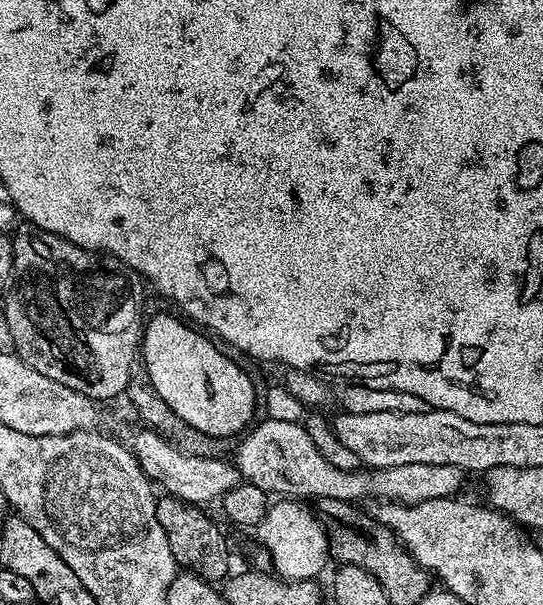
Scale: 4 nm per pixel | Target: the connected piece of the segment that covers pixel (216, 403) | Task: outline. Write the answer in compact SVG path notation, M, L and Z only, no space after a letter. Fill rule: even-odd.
M154 316L145 321L140 360L148 378L152 378L152 386L156 386L156 394L184 418L187 429L195 428L206 436L237 437L245 433L254 420L254 384L249 374L229 360L209 335L182 320Z

